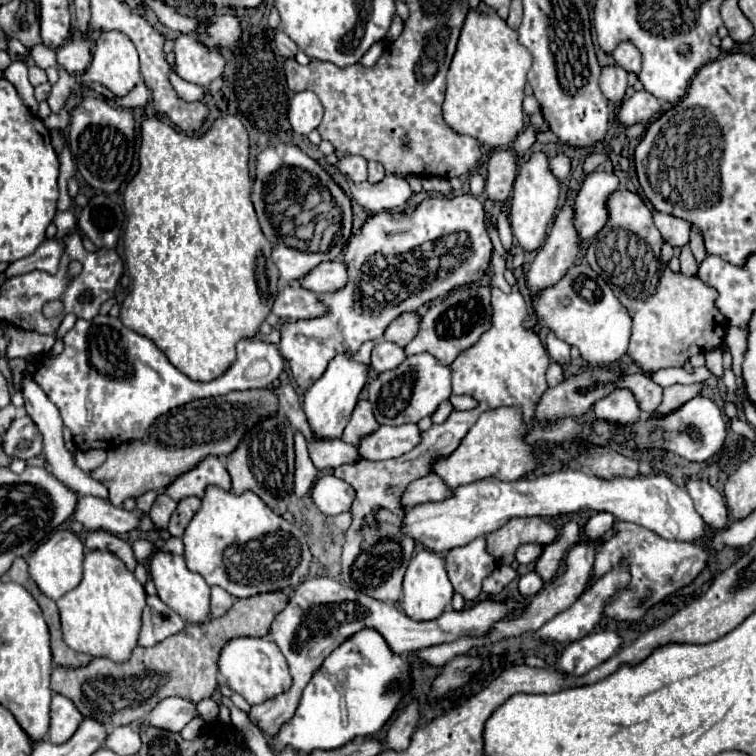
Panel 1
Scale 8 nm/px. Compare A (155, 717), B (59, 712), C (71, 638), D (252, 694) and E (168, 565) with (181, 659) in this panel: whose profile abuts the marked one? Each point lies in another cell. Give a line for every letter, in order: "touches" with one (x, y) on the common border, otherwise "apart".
A: touches (167, 698)
B: touches (71, 701)
C: touches (113, 660)
D: touches (230, 640)
E: touches (200, 623)

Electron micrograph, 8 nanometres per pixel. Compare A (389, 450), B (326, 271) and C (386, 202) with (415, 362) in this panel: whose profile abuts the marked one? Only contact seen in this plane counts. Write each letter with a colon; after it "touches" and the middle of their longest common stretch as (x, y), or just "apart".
A: touches (398, 425)
B: apart
C: apart

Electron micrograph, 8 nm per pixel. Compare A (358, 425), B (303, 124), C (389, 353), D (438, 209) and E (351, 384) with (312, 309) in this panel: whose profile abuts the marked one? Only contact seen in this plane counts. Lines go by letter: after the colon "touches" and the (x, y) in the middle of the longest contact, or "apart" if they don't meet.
A: apart
B: apart
C: apart
D: touches (313, 318)
E: apart

